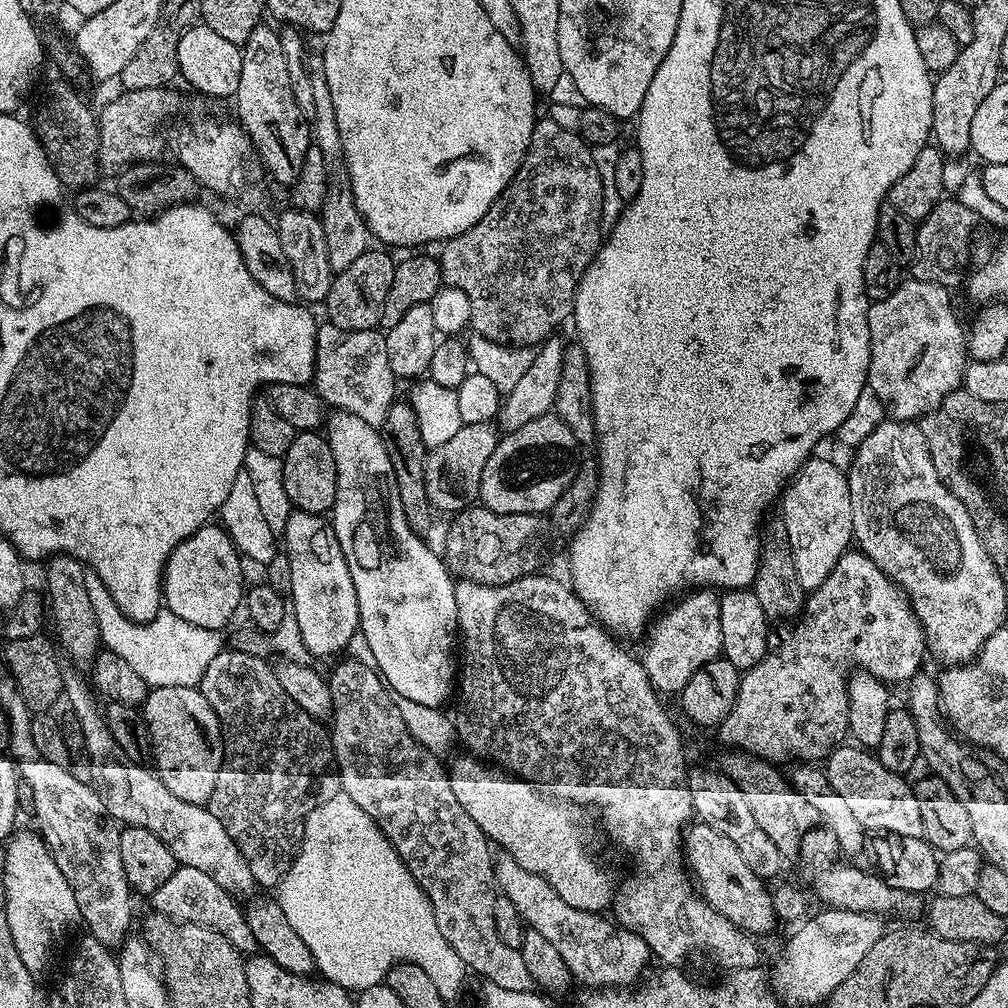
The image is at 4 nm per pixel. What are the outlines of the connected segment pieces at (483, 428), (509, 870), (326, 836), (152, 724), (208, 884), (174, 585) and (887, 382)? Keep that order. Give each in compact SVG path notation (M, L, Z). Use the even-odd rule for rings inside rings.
M495 423L461 424L458 434L442 442L442 446L428 449L428 456L424 460L426 494L437 513L463 512L479 501L482 470L486 470L486 462L490 462L490 454L494 454L497 439Z
M503 854L495 857L494 884L503 899L505 896L512 903L513 910L525 920L523 923L538 930L538 934L545 936L558 949L577 985L584 988L626 988L635 985L645 975L644 967L650 961L650 953L642 936L617 926L611 919L603 920L603 915L574 910L574 906L558 898L548 882L538 878L538 874L530 874L530 870L522 870L514 858Z
M341 790L330 802L314 809L305 818L304 836L296 860L278 885L278 899L286 922L294 926L294 934L310 946L319 975L329 984L337 984L349 990L361 990L385 983L388 972L395 964L418 966L434 982L438 994L445 1002L460 996L466 969L462 958L454 954L450 942L442 938L438 922L434 922L434 910L416 879L382 834L382 830Z
M162 686L151 689L142 705L142 721L150 741L150 756L152 754L156 759L154 771L160 777L162 786L166 786L170 794L182 798L182 802L207 805L214 791L214 782L217 781L220 767L223 766L224 740L218 714L210 707L210 703L206 702L199 687Z
M177 866L174 874L170 874L170 878L166 878L166 882L152 892L150 903L156 907L153 909L159 915L168 916L177 924L197 924L222 934L242 954L257 951L256 939L254 934L250 934L245 909L241 905L239 908L232 893L222 890L222 886L218 886L218 882L214 882L214 878L210 878L210 874L203 870L194 870L194 866Z
M209 522L200 528L196 533L194 533L190 538L186 538L182 541L178 547L176 547L170 554L167 564L164 566L164 582L162 585L162 604L165 609L174 614L178 614L178 618L182 618L182 622L190 622L194 626L202 626L203 628L214 628L217 630L224 630L224 627L232 620L232 615L236 611L241 611L242 601L246 595L246 583L244 584L244 572L240 569L240 562L242 562L242 556L240 552L237 551L235 545L233 544L230 536L227 534L223 527L217 526L215 528L215 523Z
M905 279L890 294L890 298L869 303L868 325L870 326L870 366L868 386L881 399L885 413L893 420L919 421L920 417L933 412L950 393L963 385L964 371L970 363L966 328L960 325L952 309L949 289L934 282Z

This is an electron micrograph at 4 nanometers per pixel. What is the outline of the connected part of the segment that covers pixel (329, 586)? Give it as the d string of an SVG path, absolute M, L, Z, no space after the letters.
M291 511L283 532L292 571L290 606L296 616L305 651L328 656L347 649L359 631L358 600L349 566L331 523L319 513Z

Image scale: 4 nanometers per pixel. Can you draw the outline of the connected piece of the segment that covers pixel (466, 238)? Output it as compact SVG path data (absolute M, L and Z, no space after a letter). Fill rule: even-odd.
M550 119L536 122L524 160L516 173L518 180L512 180L514 188L507 190L508 196L504 200L496 200L494 206L490 206L490 210L486 210L486 214L470 226L470 230L443 241L441 248L444 249L438 253L440 275L447 287L462 290L470 300L470 328L473 333L495 344L539 346L557 331L556 327L564 319L567 321L571 317L576 288L600 248L603 188L591 158L591 147L585 144L579 131L563 129ZM516 194L526 194L532 202L532 210L524 216L526 220L520 232L512 232L506 220L502 220L502 214L504 218L510 218L510 210L506 210L504 204L514 200L512 196Z

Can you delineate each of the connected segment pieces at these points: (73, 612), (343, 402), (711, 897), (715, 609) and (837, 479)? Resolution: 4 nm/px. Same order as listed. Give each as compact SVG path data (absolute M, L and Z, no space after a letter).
M57 554L47 561L48 569L44 580L48 583L46 608L52 611L52 620L56 623L59 647L65 657L72 656L76 664L91 665L101 651L100 631L94 618L94 606L90 606L90 594L86 594L86 568L73 556Z
M324 322L316 329L316 375L314 391L325 405L362 418L366 426L376 429L386 420L386 410L397 399L396 376L392 373L392 360L388 357L385 333L367 328L351 332Z
M693 823L683 834L683 857L705 903L736 924L743 933L761 938L777 926L772 892L766 887L765 881L754 874L750 866L746 866L746 858L742 858L738 846L734 846L726 834L718 834L718 830L708 824Z
M692 590L665 607L647 629L648 641L638 659L657 693L679 694L696 669L722 656L722 614L720 596L712 590Z
M809 458L788 481L788 486L782 493L782 527L794 554L794 570L798 570L798 582L802 582L806 590L817 588L826 582L838 558L849 551L854 540L848 477L827 458L816 459Z

